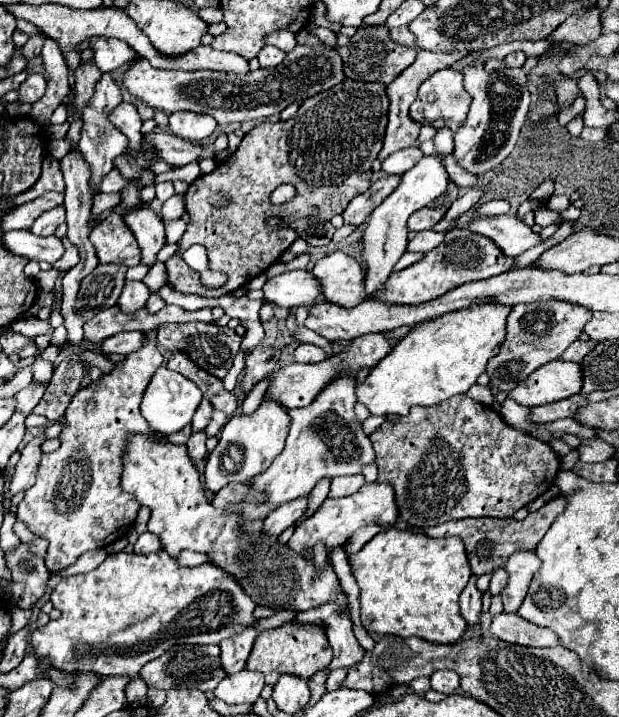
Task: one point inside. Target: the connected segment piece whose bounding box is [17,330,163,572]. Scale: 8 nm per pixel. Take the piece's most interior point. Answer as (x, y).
(76, 503)

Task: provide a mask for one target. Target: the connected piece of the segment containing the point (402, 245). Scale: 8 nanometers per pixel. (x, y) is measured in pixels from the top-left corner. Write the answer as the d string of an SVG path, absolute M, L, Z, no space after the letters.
M437 128L435 136L433 136L433 144L437 148L437 154L423 156L409 172L405 172L401 176L399 186L369 216L369 226L363 234L363 258L365 258L365 268L367 268L365 288L367 288L369 296L375 290L383 288L387 276L391 274L391 268L403 256L403 252L407 248L407 218L413 212L429 206L439 194L445 192L445 188L449 184L449 174L445 170L443 158L449 156L455 148L451 128Z

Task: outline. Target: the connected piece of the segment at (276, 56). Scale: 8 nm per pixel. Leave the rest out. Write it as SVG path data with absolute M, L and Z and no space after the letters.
M263 46L257 58L261 62L261 68L275 68L277 64L281 64L281 60L285 60L285 52L275 46Z

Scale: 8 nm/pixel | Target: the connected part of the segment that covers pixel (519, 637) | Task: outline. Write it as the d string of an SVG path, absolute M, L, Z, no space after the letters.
M501 612L493 616L491 634L503 642L521 644L521 646L557 646L559 644L557 636L551 630L539 628L523 620L521 616L517 616L515 612Z

